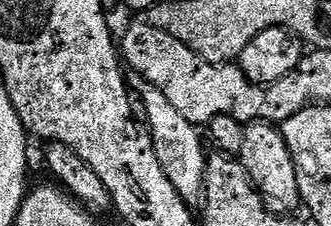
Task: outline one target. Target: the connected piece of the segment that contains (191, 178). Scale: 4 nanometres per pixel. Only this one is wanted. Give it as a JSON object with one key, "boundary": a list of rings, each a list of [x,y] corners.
{"boundary":[[[132,75],[129,80],[129,88],[137,100],[137,95],[139,95],[139,100],[143,103],[143,112],[147,115],[145,128],[151,133],[151,145],[153,150],[157,150],[157,162],[161,162],[161,170],[165,170],[165,178],[173,182],[173,190],[181,194],[181,198],[187,205],[198,205],[203,195],[203,179],[208,157],[208,153],[203,152],[205,140],[200,129],[187,122],[184,115],[146,78]]]}

